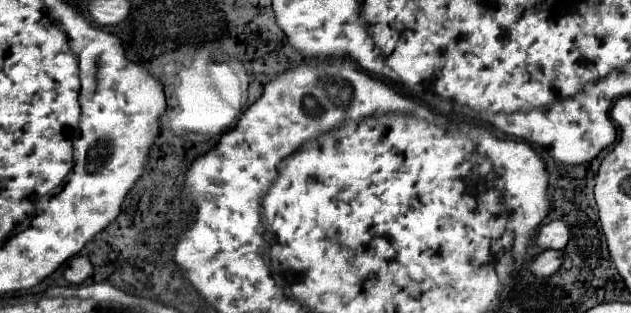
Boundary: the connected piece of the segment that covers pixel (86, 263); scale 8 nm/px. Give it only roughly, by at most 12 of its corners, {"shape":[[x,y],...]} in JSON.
{"shape":[[86,256],[68,262],[64,278],[70,284],[82,284],[92,274]]}

